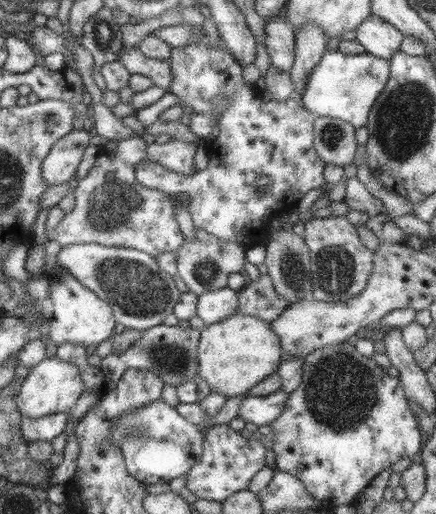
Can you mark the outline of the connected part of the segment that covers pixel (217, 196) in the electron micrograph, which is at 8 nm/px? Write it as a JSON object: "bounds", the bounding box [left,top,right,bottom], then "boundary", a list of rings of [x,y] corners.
{"bounds":[134,38,326,247],"boundary":[[[219,38],[217,43],[218,48],[202,46],[200,49],[173,51],[169,59],[173,79],[167,89],[167,92],[180,98],[180,105],[189,106],[193,112],[209,116],[214,113],[214,108],[210,105],[213,97],[224,97],[228,101],[225,111],[216,114],[220,129],[217,153],[208,155],[209,162],[205,169],[196,170],[191,175],[177,174],[161,165],[142,162],[134,166],[134,177],[139,185],[156,192],[157,195],[186,196],[189,199],[187,210],[195,228],[205,230],[208,235],[220,241],[253,247],[263,242],[269,220],[294,210],[299,199],[310,189],[326,188],[322,173],[326,163],[316,155],[312,145],[313,116],[298,105],[295,95],[292,93],[285,102],[270,100],[263,103],[259,95],[260,86],[244,83],[241,76],[243,65],[239,65],[235,57],[227,51],[223,39]]]}

